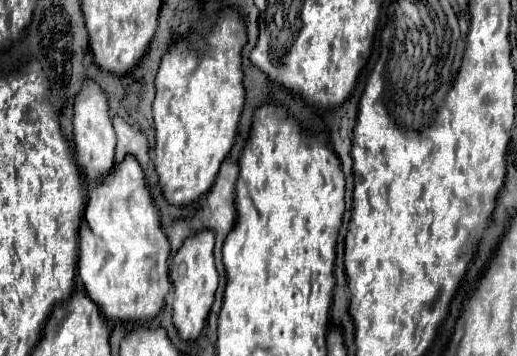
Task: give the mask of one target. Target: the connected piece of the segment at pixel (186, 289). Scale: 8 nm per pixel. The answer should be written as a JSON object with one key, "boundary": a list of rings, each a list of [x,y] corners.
{"boundary":[[[200,230],[194,236],[186,238],[182,248],[176,252],[170,266],[170,280],[174,286],[174,326],[184,340],[196,340],[206,318],[210,306],[214,302],[214,292],[218,288],[218,274],[214,266],[214,234],[212,230]]]}

